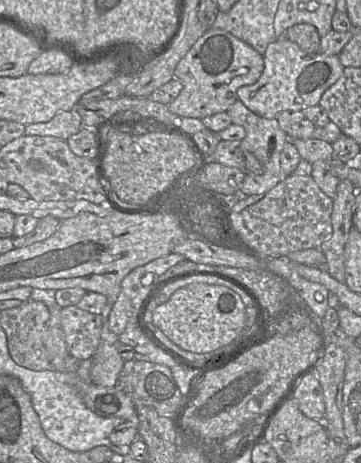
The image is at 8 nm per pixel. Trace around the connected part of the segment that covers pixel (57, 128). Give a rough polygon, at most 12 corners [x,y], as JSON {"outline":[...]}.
{"outline":[[75,110],[62,111],[50,121],[25,126],[25,135],[63,140],[82,123]]}

